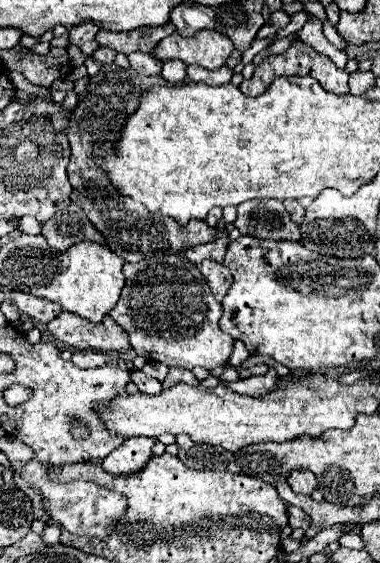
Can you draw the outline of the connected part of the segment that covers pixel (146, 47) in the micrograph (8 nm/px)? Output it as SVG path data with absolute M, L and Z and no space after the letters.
M98 31L96 41L104 47L110 47L114 51L120 53L132 53L132 51L142 51L142 53L150 53L158 41L132 41L132 33L112 33L112 31Z

